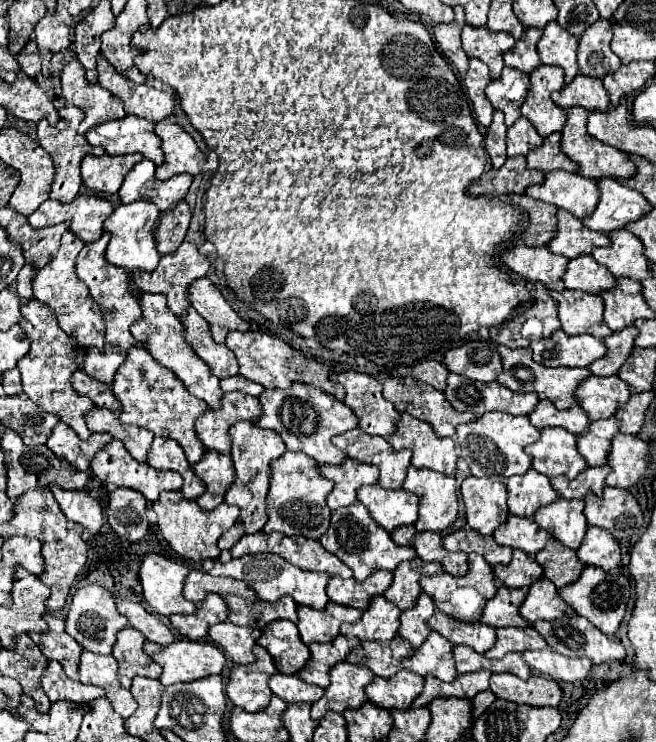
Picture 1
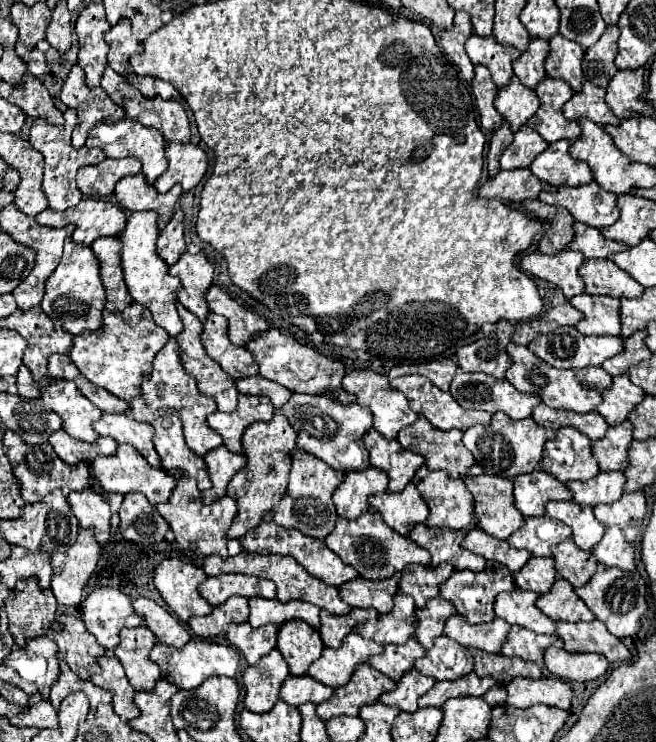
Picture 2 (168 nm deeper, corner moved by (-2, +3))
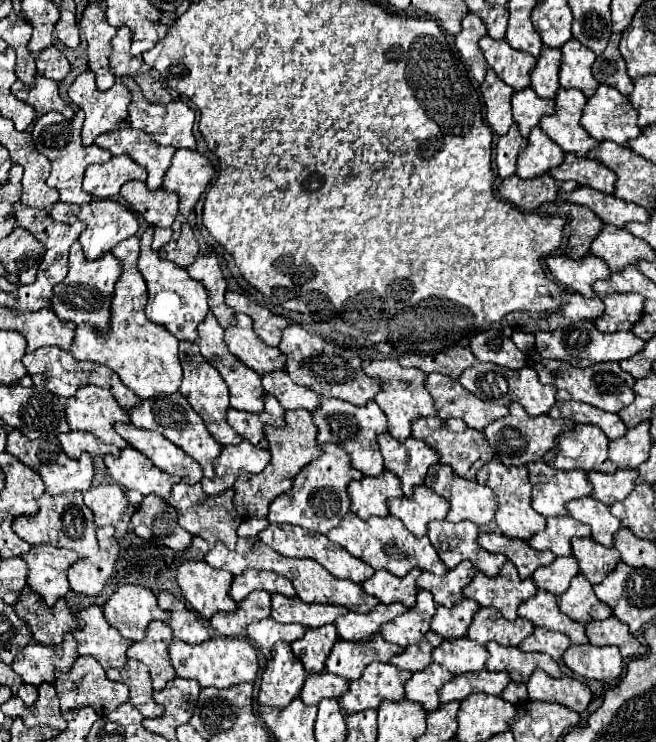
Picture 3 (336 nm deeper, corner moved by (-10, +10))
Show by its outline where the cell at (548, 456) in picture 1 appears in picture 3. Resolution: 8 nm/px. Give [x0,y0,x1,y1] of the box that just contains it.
[545,424,617,474]

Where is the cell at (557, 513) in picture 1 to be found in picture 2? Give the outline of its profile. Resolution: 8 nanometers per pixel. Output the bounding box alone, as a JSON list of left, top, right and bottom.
[547,501,605,551]

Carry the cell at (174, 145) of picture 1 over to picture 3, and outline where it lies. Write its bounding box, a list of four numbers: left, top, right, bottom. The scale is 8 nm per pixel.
[163,150,215,230]

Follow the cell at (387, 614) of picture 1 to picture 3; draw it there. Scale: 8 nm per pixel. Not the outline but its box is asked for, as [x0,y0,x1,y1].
[379,590,437,646]

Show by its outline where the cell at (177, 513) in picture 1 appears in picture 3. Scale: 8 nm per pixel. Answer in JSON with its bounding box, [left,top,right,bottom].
[167,480,237,548]

